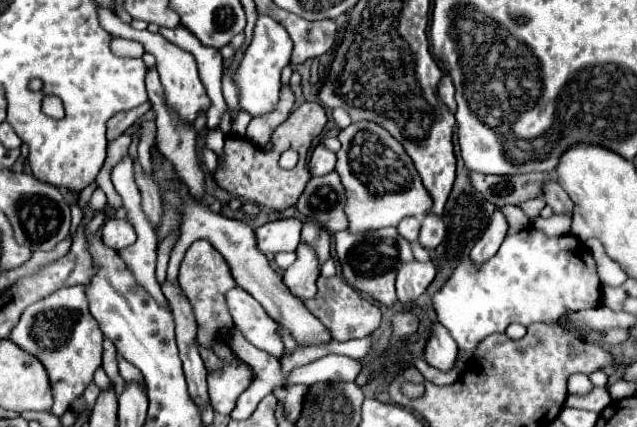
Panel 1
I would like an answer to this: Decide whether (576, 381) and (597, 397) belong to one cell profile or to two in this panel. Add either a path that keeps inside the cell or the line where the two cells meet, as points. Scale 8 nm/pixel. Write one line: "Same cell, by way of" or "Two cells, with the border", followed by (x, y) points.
Two cells, with the border (568, 394), (584, 396), (587, 395), (594, 387)

